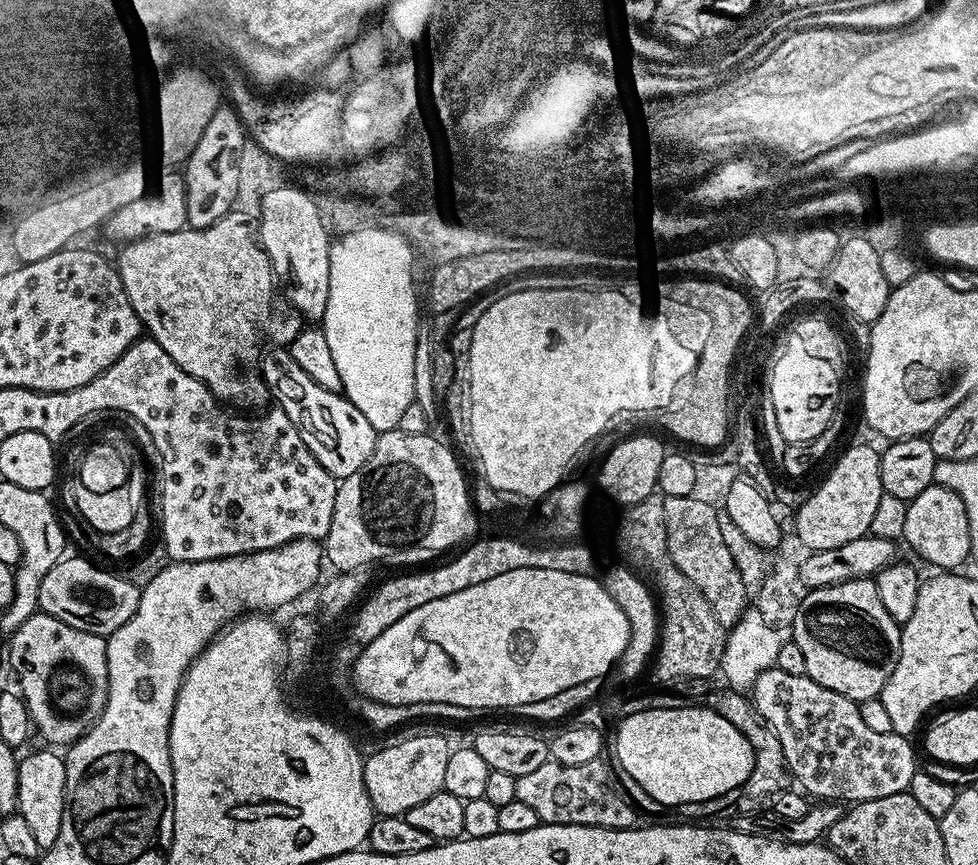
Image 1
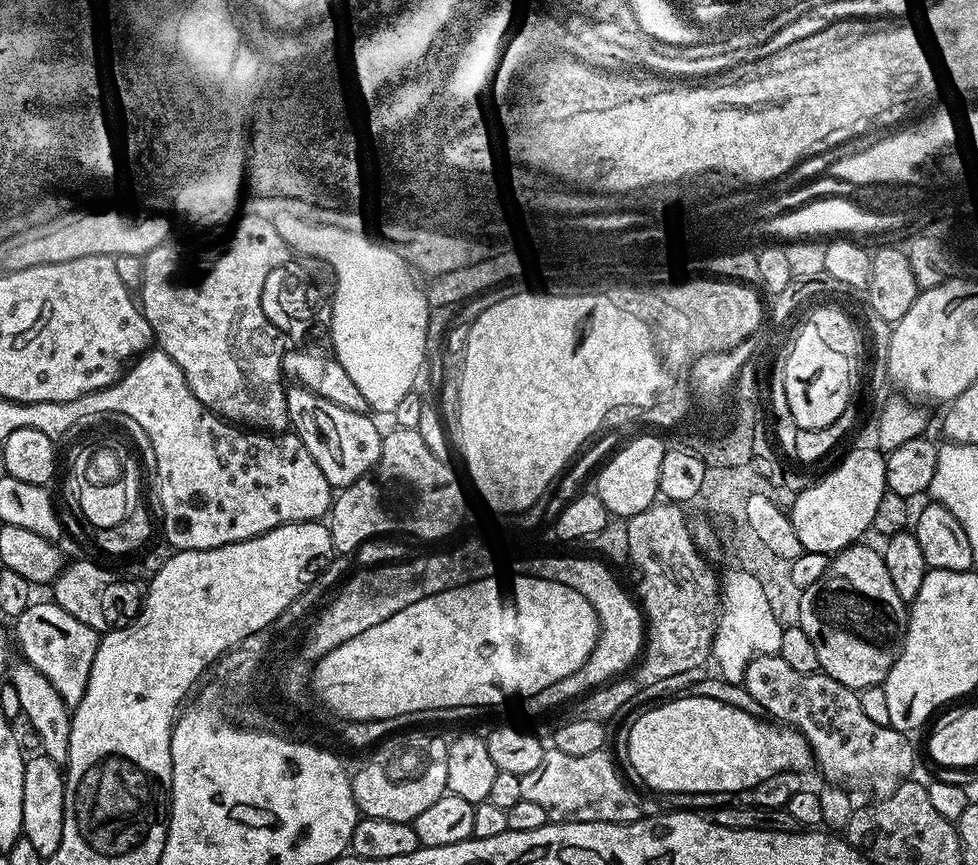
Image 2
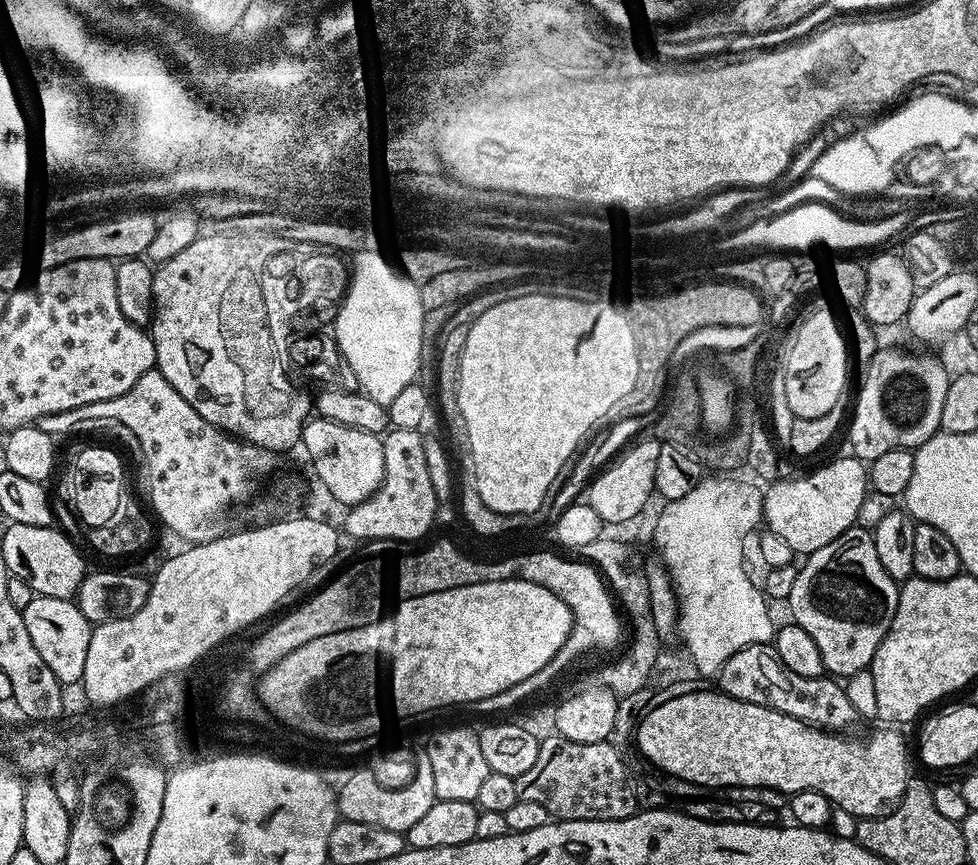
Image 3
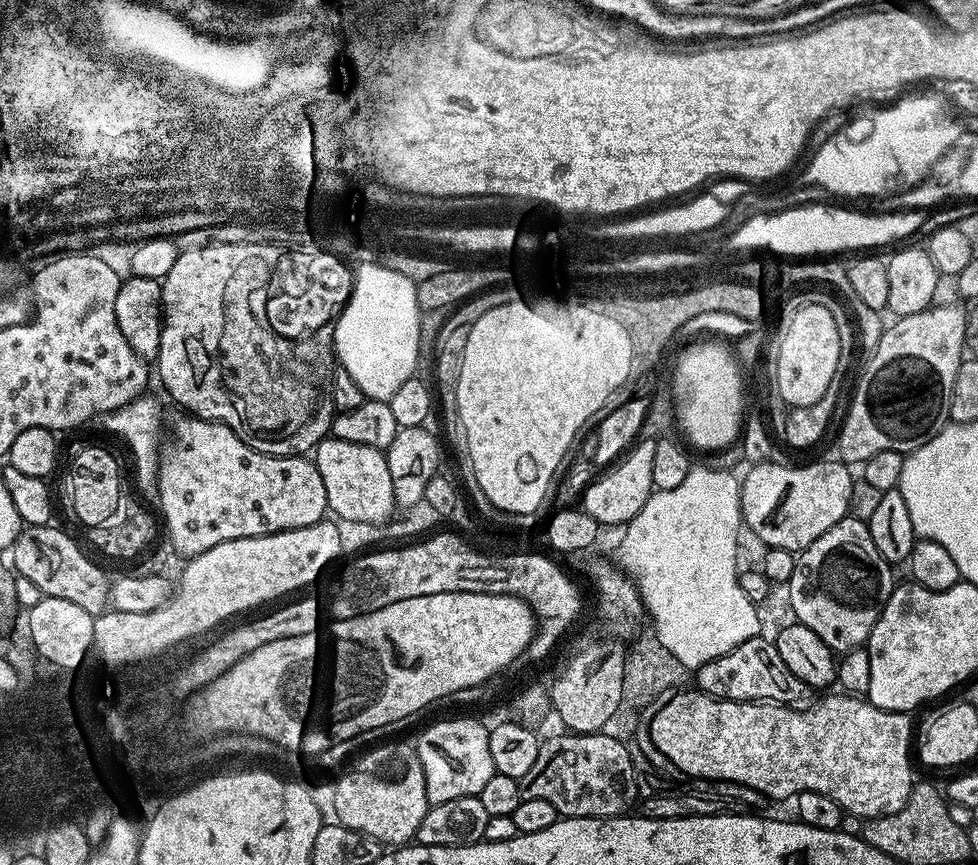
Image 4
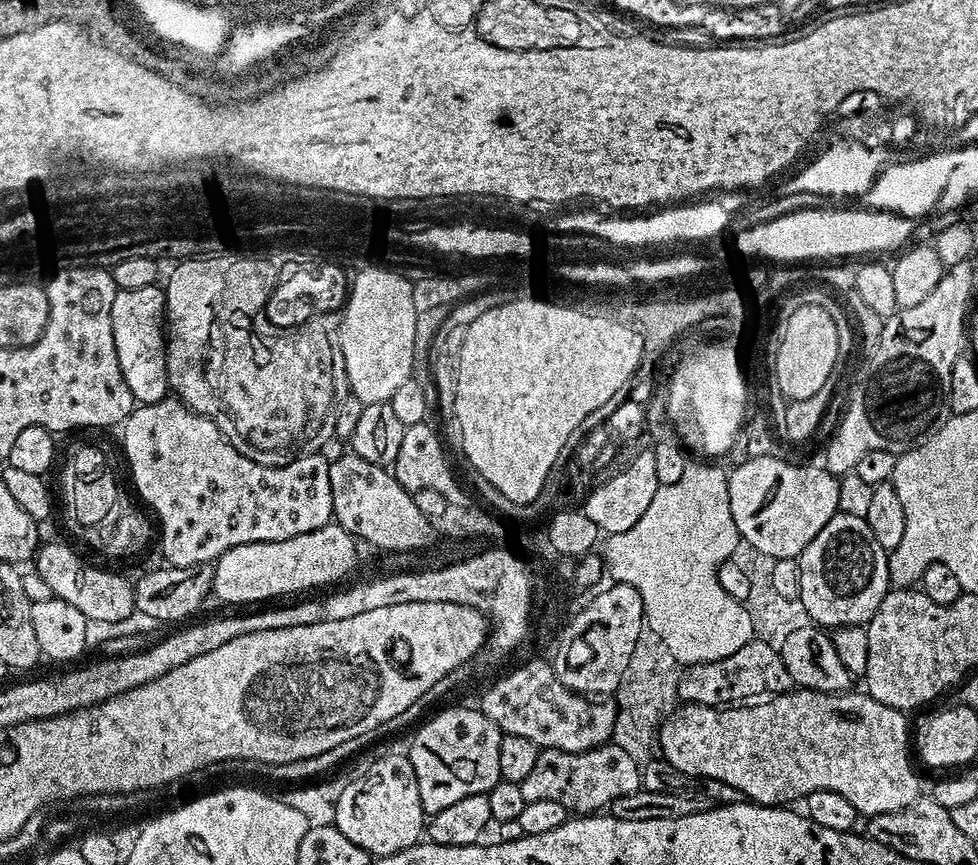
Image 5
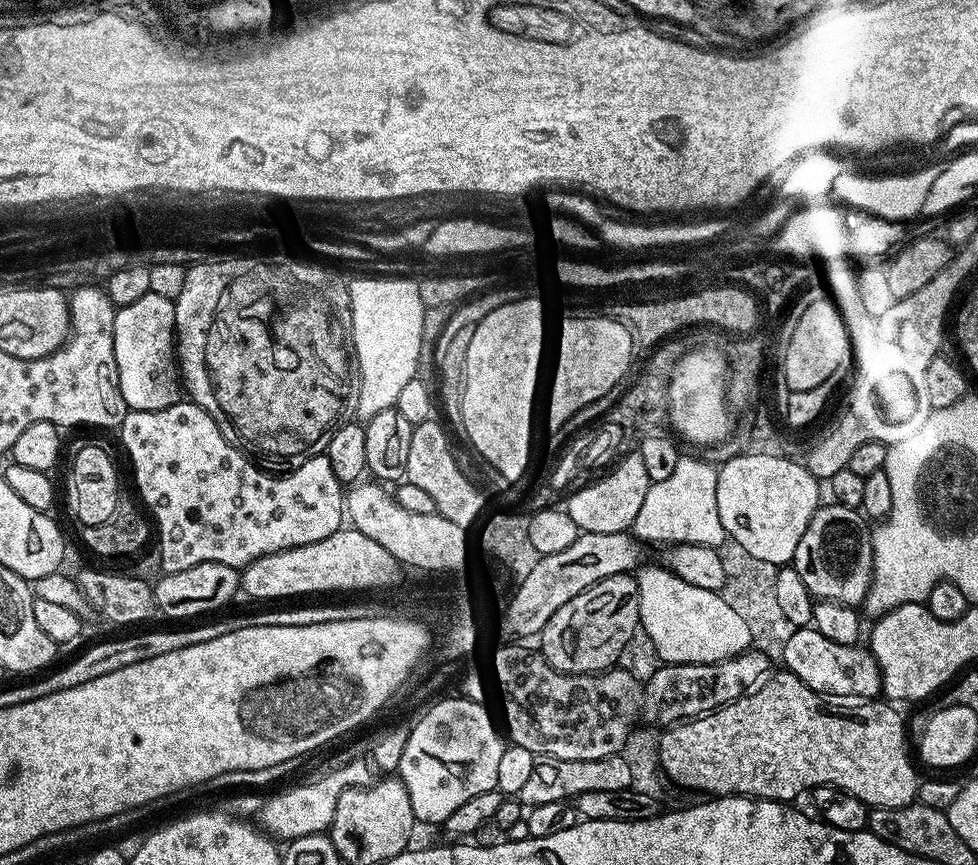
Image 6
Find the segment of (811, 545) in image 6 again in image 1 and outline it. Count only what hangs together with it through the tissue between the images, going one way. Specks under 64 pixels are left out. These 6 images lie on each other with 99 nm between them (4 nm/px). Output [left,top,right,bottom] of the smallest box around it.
[790,578,901,702]

